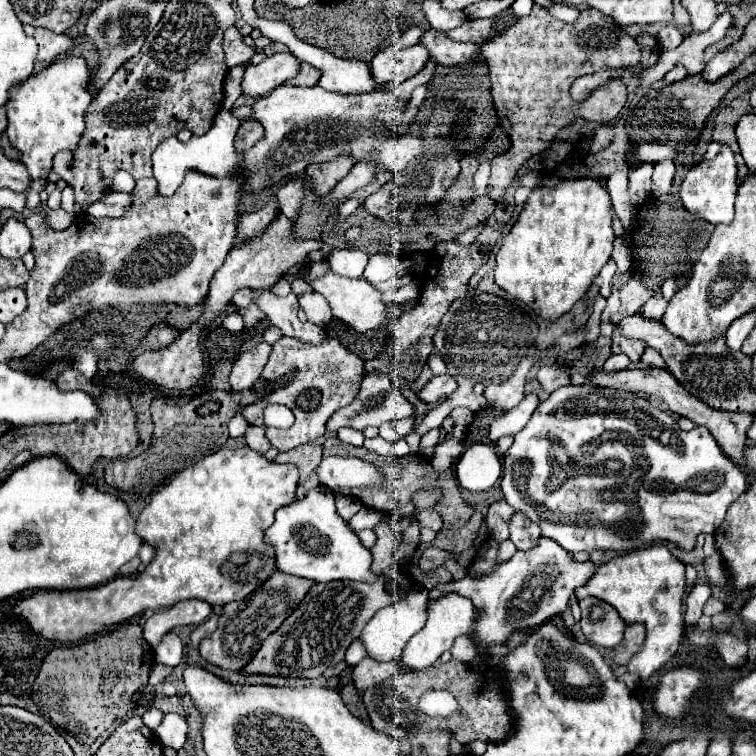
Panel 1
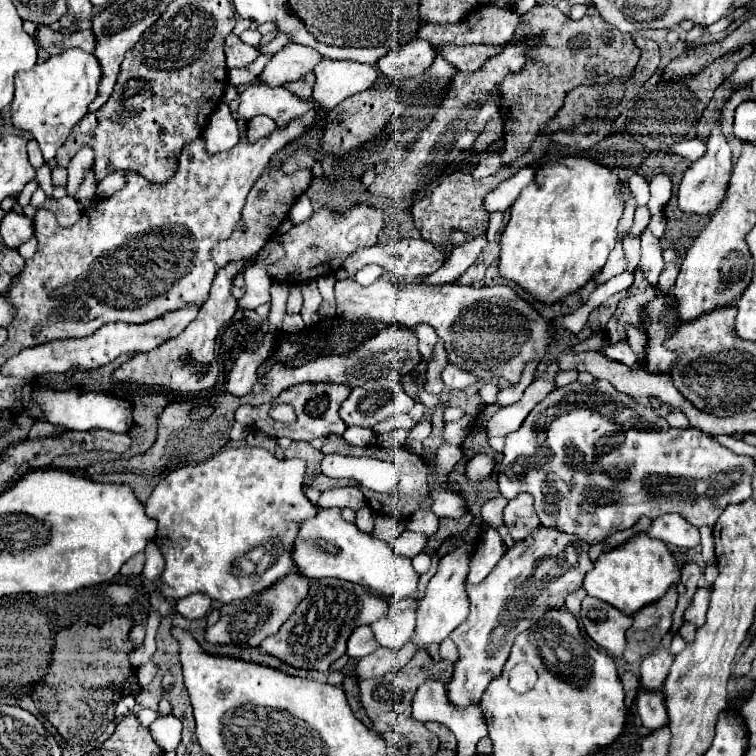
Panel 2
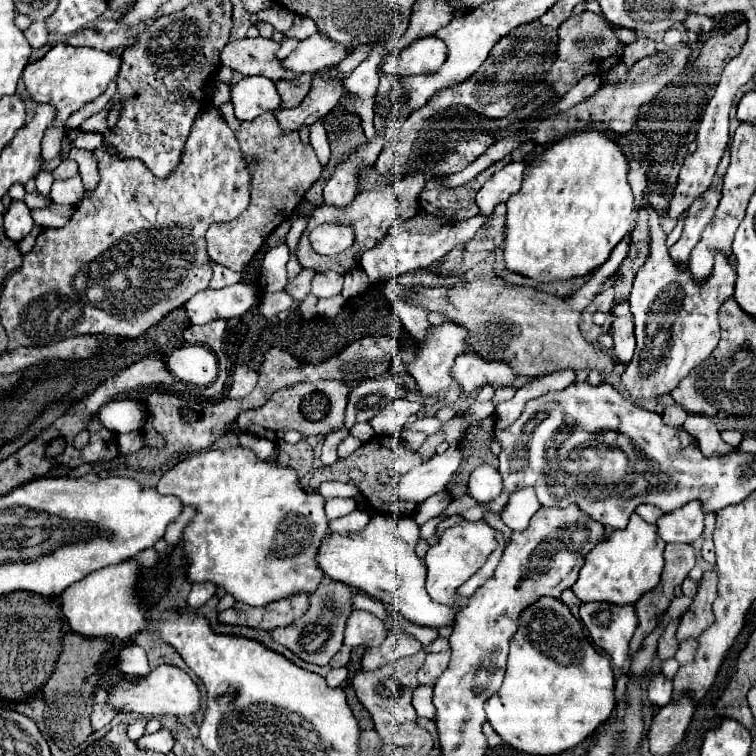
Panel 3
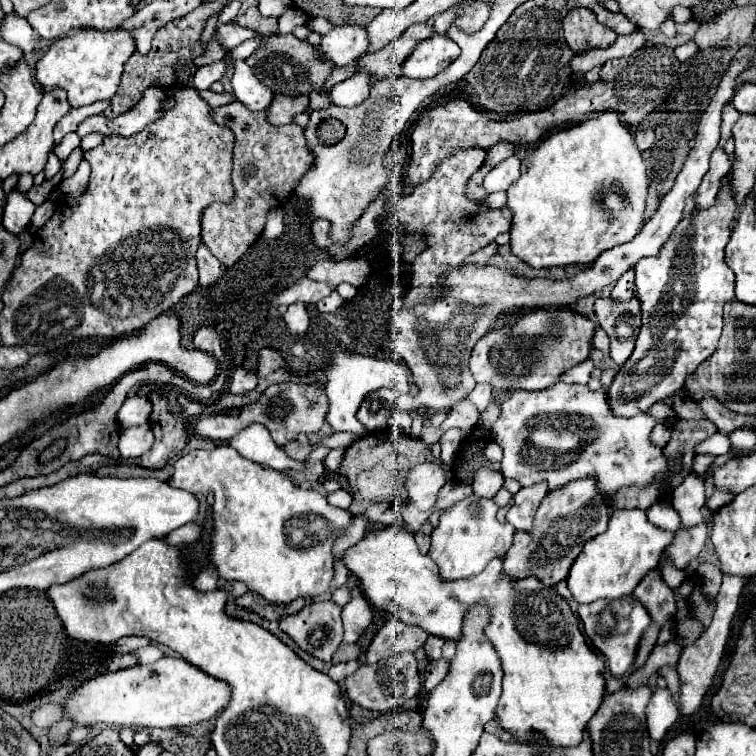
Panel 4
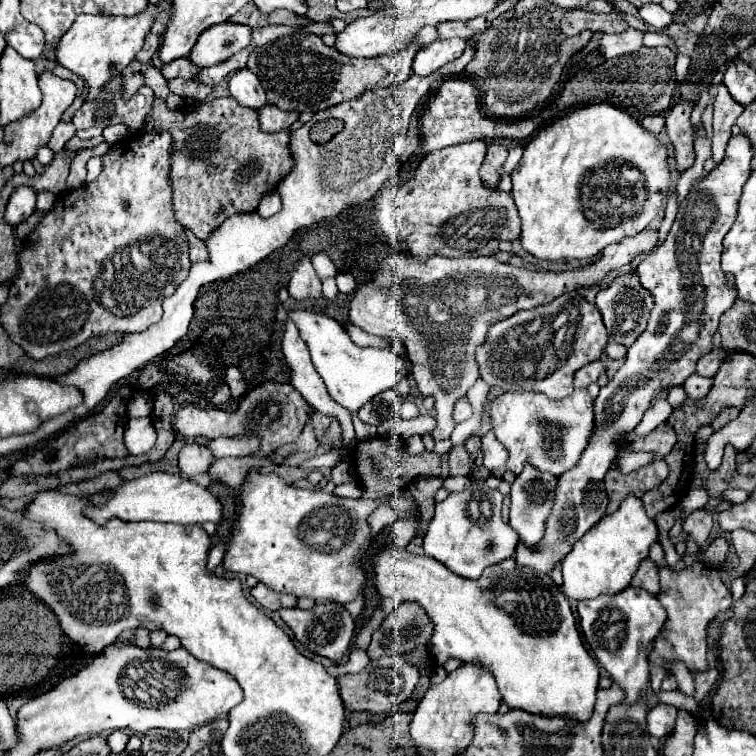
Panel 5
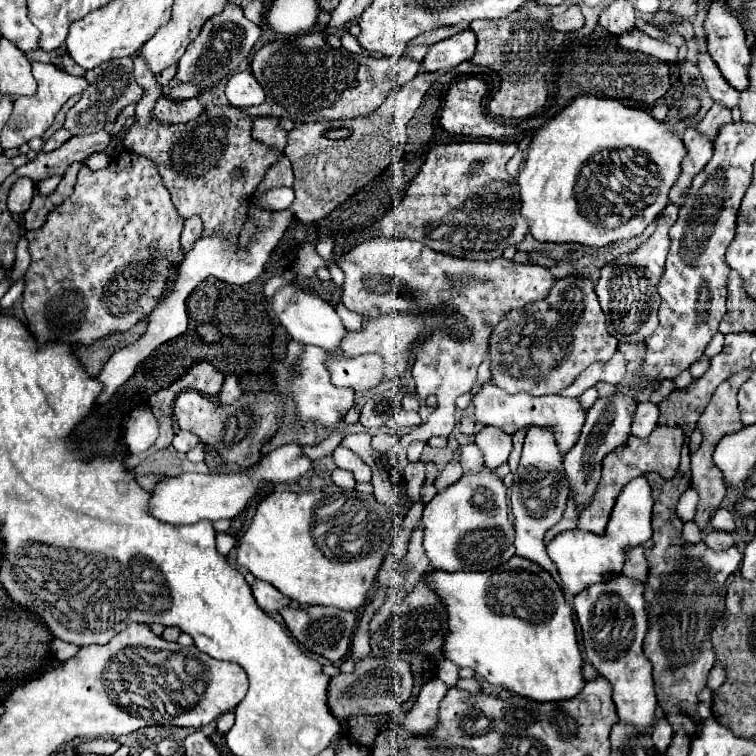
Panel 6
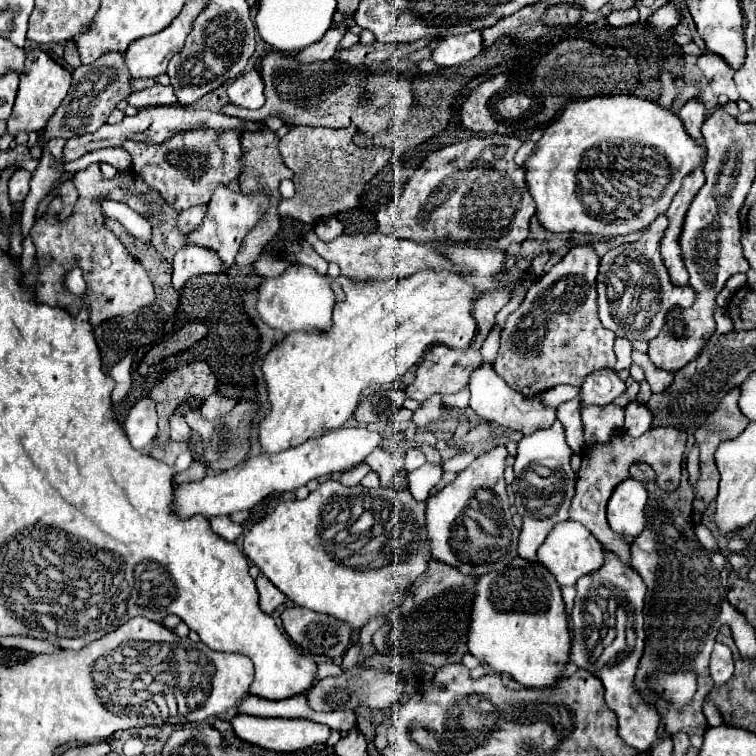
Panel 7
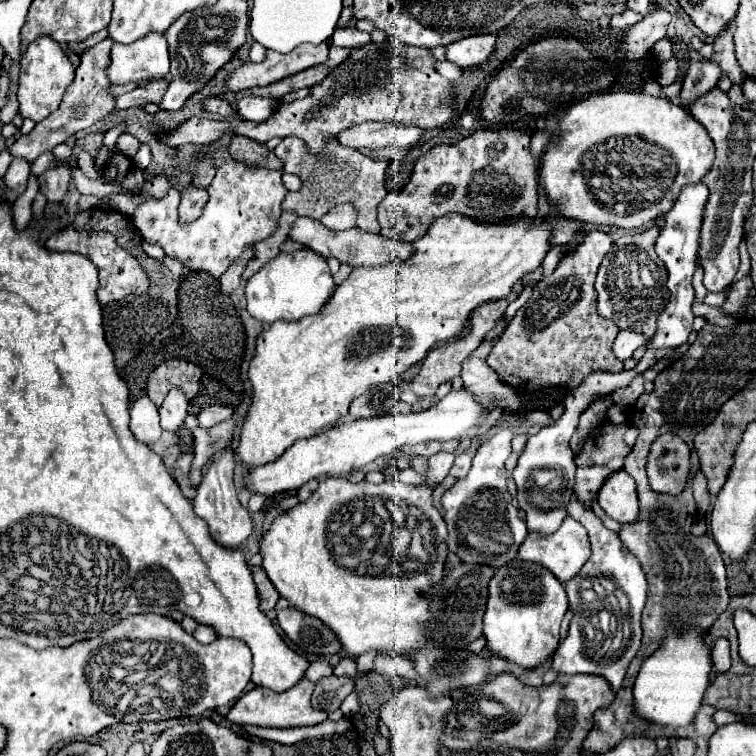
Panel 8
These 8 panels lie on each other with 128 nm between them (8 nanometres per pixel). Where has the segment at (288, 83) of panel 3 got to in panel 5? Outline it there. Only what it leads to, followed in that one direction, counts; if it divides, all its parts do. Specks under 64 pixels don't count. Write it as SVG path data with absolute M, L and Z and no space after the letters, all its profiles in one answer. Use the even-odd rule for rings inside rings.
M272 104L260 108L258 114L260 114L260 128L264 132L278 132L282 128L290 128L290 124L298 120L298 112L284 112Z

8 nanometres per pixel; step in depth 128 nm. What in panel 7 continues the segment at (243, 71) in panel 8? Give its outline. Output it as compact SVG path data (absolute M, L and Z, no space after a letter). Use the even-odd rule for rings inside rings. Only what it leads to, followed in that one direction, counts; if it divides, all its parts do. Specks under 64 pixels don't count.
M330 28L316 44L310 44L308 48L304 48L298 54L298 62L316 62L316 60L330 60L336 50L338 50L338 42L342 40L342 36L346 34L344 28Z

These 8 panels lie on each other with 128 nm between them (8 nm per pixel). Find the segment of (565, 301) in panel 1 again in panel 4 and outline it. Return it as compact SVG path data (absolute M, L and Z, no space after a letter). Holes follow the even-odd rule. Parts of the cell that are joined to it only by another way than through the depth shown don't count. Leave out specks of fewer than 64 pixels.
M600 112L586 122L558 130L546 136L540 146L522 160L522 176L508 188L508 208L512 210L510 250L532 268L592 264L602 252L632 240L640 232L648 184L650 172L646 162L636 148L634 136L616 112ZM614 188L622 192L620 196L628 202L628 206L618 212L612 212L604 202L604 192L614 192Z

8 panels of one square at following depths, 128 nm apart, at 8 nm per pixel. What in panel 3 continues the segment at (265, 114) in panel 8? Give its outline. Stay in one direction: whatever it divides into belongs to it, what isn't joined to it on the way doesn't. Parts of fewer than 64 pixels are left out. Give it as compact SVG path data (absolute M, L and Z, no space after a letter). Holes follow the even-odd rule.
M246 76L238 84L230 86L230 100L236 110L236 118L252 120L266 110L280 110L280 94L274 88L274 82L264 76Z

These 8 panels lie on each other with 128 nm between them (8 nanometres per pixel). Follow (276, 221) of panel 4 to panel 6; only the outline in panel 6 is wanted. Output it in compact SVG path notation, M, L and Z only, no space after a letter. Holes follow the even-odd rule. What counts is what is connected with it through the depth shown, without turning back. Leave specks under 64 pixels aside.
M278 188L260 196L260 206L270 212L280 212L280 210L286 210L292 204L292 200L294 200L292 188Z

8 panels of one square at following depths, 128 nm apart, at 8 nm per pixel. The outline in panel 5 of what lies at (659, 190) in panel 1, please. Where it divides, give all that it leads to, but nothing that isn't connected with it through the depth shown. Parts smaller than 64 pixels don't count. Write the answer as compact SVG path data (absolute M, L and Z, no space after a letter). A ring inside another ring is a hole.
M744 134L730 138L722 164L718 164L696 190L690 190L679 205L666 240L638 264L636 274L640 276L640 284L654 296L648 328L630 346L624 364L612 380L600 388L600 396L594 402L596 432L590 446L584 450L580 462L558 478L556 500L546 520L544 538L536 548L528 548L520 540L514 554L516 564L530 566L544 574L552 572L552 568L572 550L572 544L604 518L608 506L604 474L616 458L612 440L630 434L650 408L654 396L672 386L682 386L684 380L696 372L696 362L712 352L718 320L738 298L720 268L720 254L722 240L736 220L742 188L752 172L752 156L752 146Z

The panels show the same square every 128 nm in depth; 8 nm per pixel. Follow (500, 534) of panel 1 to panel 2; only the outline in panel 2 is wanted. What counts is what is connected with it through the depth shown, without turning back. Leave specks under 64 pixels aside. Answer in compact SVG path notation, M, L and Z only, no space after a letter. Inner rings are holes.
M498 496L498 498L492 498L488 500L484 506L482 506L482 520L486 524L490 524L492 528L500 528L502 526L502 510L504 506L508 504L508 500L504 496Z

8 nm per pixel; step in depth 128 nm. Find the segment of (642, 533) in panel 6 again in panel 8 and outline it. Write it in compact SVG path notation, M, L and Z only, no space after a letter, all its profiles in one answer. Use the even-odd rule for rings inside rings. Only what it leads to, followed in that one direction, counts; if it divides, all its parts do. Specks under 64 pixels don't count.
M626 470L612 474L604 482L597 500L602 510L620 524L634 522L640 510L634 478L626 474ZM566 516L562 526L546 536L546 538L538 538L536 534L534 536L528 536L524 540L524 544L520 546L518 550L518 556L522 560L530 560L530 562L538 562L542 566L546 566L562 584L566 584L568 580L572 580L572 576L578 576L580 568L584 566L584 562L588 562L588 556L590 556L590 542L588 542L588 536L584 534L584 528L580 522L576 522L574 518Z

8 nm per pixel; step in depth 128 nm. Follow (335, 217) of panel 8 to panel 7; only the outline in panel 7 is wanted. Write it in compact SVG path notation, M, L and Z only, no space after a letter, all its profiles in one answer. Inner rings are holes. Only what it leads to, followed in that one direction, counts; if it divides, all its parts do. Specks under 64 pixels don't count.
M328 218L328 220L320 222L320 224L316 226L314 232L316 232L316 236L318 236L320 240L324 240L324 242L332 242L336 236L342 234L342 224L340 224L338 218Z

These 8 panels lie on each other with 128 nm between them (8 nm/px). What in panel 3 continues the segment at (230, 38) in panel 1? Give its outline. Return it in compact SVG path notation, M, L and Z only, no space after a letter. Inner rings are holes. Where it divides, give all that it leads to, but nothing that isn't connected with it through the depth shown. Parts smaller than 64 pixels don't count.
M242 38L236 42L228 42L220 54L220 62L222 66L228 66L244 76L266 76L272 82L276 80L292 80L298 74L286 72L284 68L280 68L280 60L274 58L274 52L278 50L278 42L276 40L268 40L268 38Z

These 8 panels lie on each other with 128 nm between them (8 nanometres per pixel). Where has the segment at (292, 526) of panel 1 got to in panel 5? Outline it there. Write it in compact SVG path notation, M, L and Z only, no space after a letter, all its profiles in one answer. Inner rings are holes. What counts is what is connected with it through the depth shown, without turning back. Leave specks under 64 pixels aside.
M392 544L372 556L372 572L380 598L392 598L398 604L418 602L420 608L428 612L428 618L434 624L430 650L440 666L448 660L448 656L458 658L460 662L476 660L494 674L502 700L508 708L520 708L538 716L568 716L578 722L586 722L590 718L600 668L582 644L568 598L548 574L518 566L514 558L508 558L490 566L478 580L468 580L450 572L444 564L430 556L416 556L408 550L398 550ZM478 582L492 582L492 590L478 590Z

